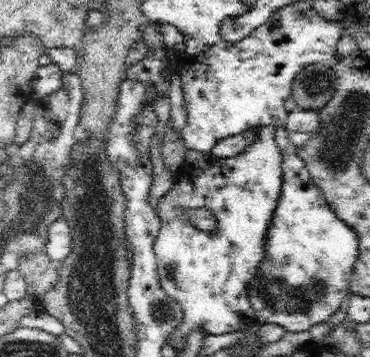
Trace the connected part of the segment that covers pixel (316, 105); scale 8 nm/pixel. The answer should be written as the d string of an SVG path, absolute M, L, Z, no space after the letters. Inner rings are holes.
M312 64L295 78L291 96L302 110L321 110L335 94L337 73L332 66Z

